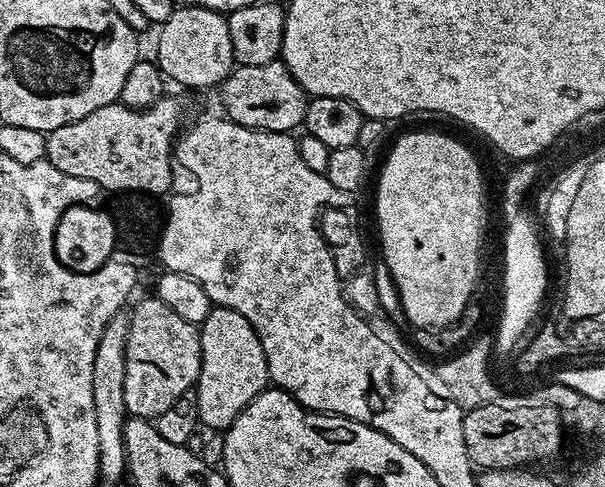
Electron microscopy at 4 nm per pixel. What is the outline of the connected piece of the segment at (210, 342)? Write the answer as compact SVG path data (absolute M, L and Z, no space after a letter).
M216 306L206 316L206 320L199 323L200 331L200 381L194 389L198 400L198 412L201 423L212 430L223 432L234 424L236 417L247 408L261 392L269 389L270 379L266 352L262 352L262 344L246 316L234 312L225 306Z

